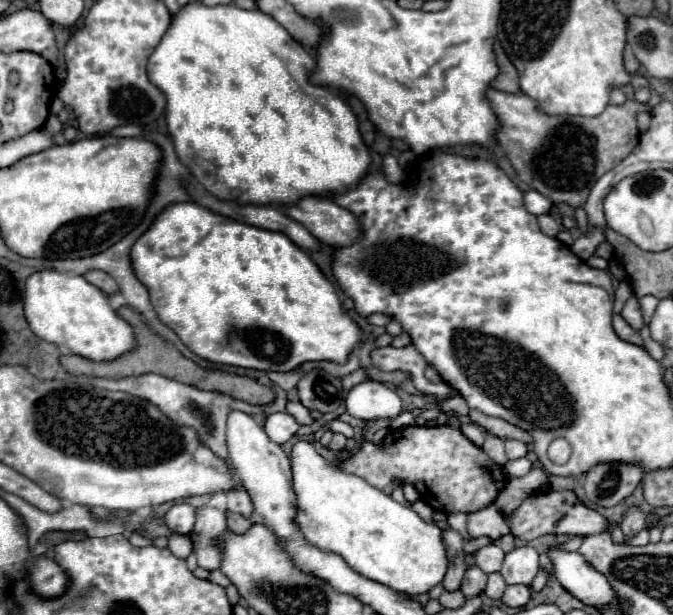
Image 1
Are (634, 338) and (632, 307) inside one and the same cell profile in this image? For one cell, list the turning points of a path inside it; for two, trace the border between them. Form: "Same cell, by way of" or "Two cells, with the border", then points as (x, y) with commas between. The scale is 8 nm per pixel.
Two cells, with the border (620, 314), (629, 323), (629, 326), (631, 326), (631, 328), (640, 331)

